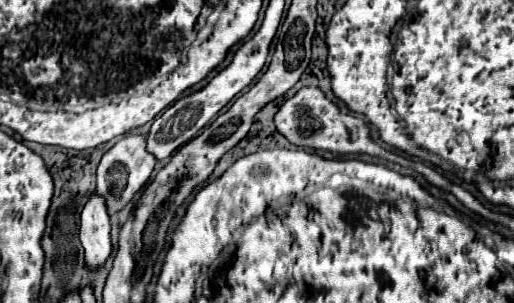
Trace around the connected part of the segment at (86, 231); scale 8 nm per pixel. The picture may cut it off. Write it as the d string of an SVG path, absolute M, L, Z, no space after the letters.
M92 195L82 211L80 241L86 251L86 265L92 271L100 271L112 253L112 241L106 203L98 195Z

